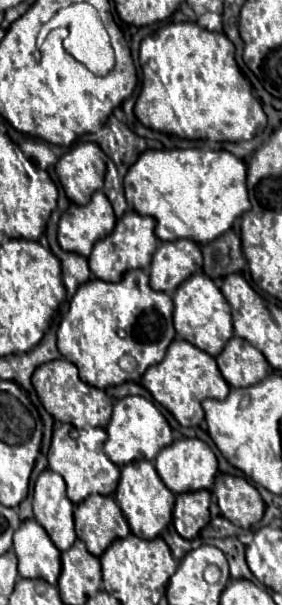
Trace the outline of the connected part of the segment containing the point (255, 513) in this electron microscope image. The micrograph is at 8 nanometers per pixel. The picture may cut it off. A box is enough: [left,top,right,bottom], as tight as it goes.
[212,473,264,529]

